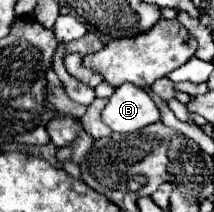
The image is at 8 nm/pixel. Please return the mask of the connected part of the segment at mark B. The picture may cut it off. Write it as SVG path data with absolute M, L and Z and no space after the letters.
M124 83L108 99L108 105L102 111L102 119L116 133L132 133L156 123L160 113L144 89L132 83Z

